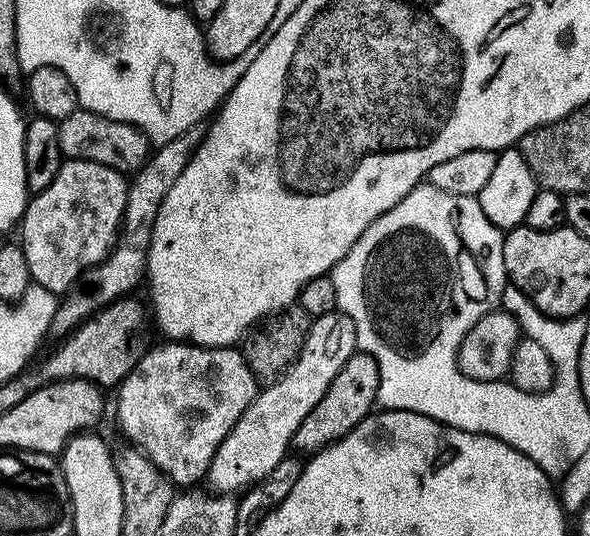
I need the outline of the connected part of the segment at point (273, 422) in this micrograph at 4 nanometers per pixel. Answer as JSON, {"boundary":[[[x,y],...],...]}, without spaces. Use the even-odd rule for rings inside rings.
{"boundary":[[[335,311],[313,318],[304,347],[294,364],[281,377],[271,380],[267,389],[265,386],[259,392],[244,415],[240,415],[236,427],[228,431],[224,443],[220,443],[214,452],[205,475],[205,480],[210,481],[209,488],[222,495],[238,495],[264,479],[288,456],[296,427],[300,427],[300,423],[304,423],[304,415],[320,403],[324,391],[328,391],[328,383],[336,379],[336,371],[348,363],[357,349],[356,327],[347,313]]]}

